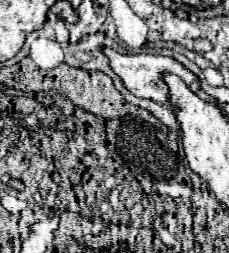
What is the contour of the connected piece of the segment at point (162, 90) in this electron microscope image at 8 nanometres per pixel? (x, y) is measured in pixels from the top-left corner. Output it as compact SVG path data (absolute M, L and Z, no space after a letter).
M102 47L102 53L108 57L112 71L122 79L124 87L132 95L152 99L162 105L168 103L168 87L160 77L164 71L182 77L186 85L196 81L196 77L172 57L130 55L130 53L118 53L110 47Z

